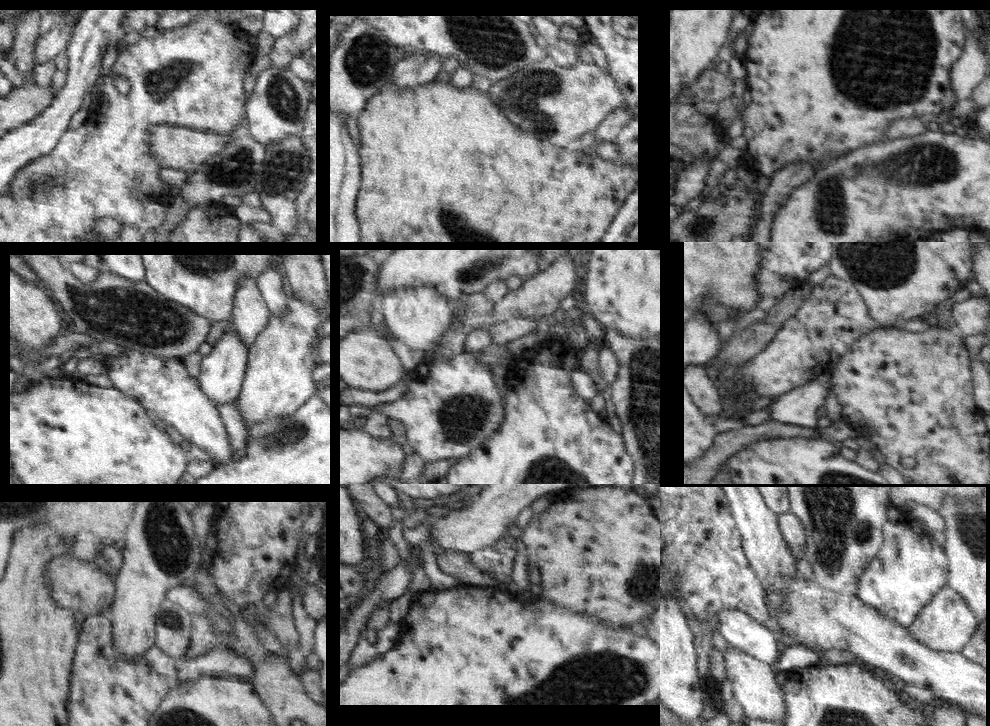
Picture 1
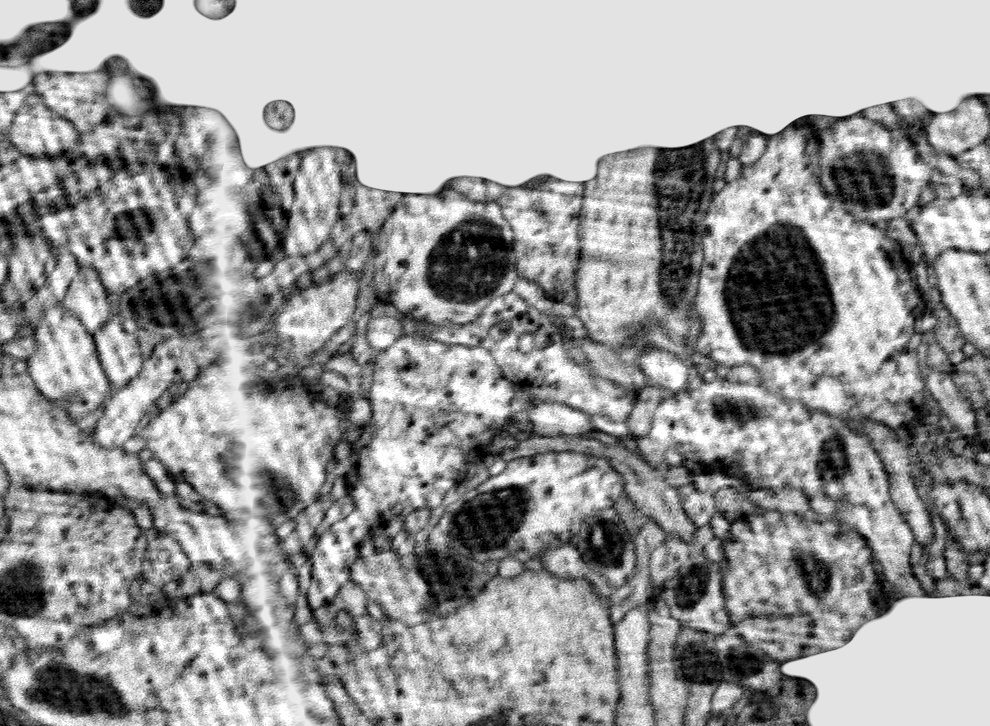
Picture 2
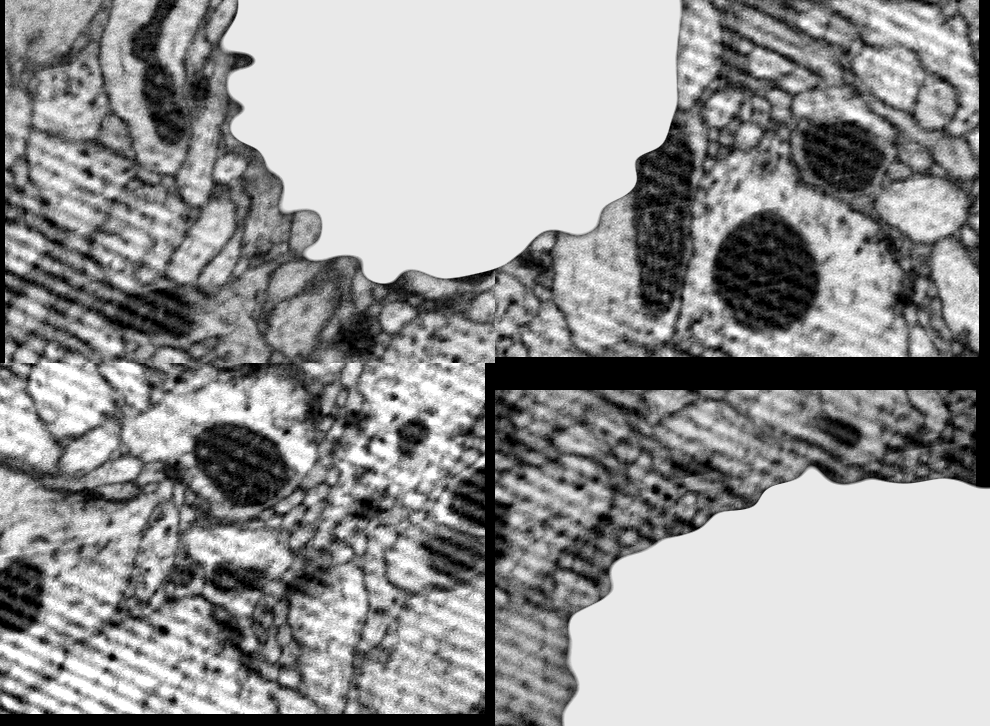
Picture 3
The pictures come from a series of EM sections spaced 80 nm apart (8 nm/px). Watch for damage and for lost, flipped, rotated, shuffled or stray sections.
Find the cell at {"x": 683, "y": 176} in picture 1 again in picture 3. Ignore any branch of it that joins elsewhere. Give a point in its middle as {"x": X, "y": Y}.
{"x": 923, "y": 398}

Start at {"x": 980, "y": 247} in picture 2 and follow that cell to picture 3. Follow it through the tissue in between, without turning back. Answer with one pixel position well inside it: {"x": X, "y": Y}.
{"x": 928, "y": 209}

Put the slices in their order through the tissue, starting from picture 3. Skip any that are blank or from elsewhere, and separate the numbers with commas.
3, 2, 1

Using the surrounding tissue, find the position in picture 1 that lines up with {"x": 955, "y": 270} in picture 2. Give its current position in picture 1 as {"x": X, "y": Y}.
{"x": 705, "y": 24}

